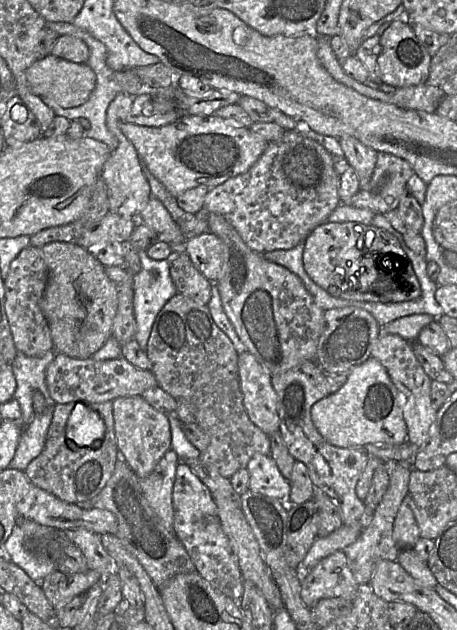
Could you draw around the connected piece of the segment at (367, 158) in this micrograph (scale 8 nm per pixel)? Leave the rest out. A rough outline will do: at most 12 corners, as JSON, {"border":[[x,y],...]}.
{"border":[[351,136],[338,139],[360,189],[373,174],[378,152]]}

